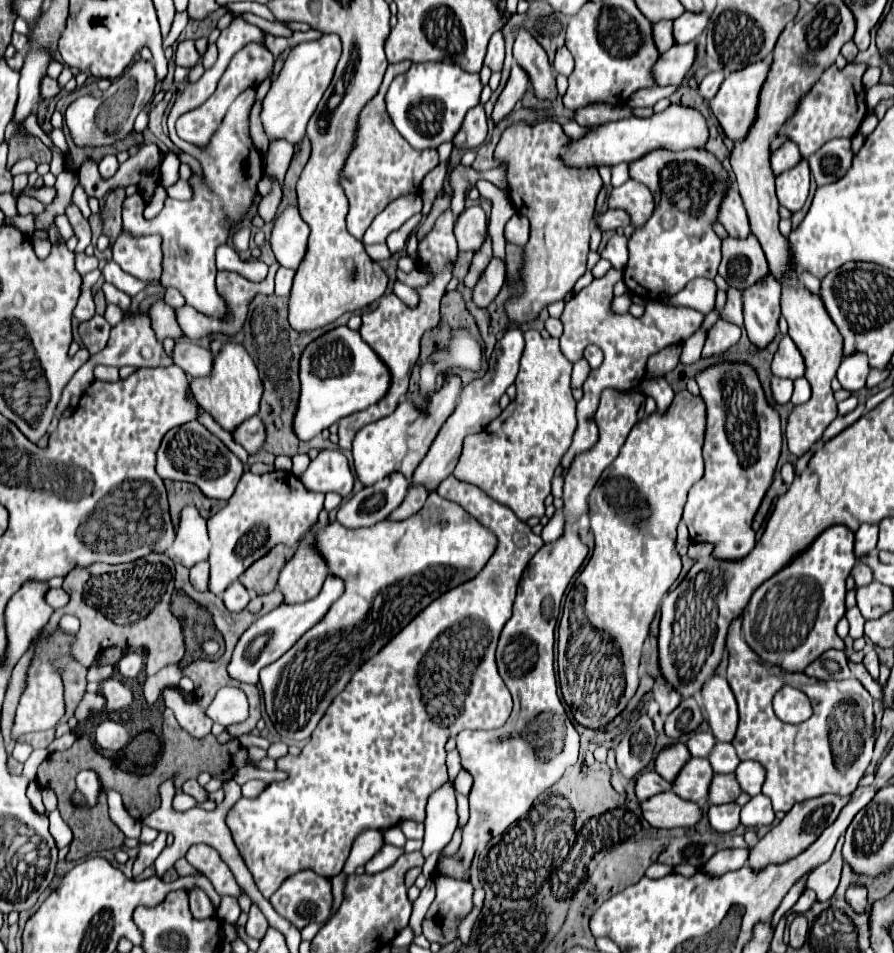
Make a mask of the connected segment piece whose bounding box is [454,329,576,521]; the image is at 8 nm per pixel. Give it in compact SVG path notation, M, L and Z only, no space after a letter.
M528 329L524 333L524 341L526 341L526 347L524 347L524 353L520 359L518 377L514 382L516 398L502 411L502 415L498 419L494 419L484 431L480 431L476 435L468 435L464 439L462 457L454 469L456 479L468 481L468 483L480 487L494 501L510 507L520 521L544 515L544 499L550 495L552 475L554 475L562 455L568 451L568 447L572 443L572 433L576 429L576 401L574 401L572 389L570 389L572 363L560 355L558 339L554 339L554 337L542 339L542 335L536 329Z

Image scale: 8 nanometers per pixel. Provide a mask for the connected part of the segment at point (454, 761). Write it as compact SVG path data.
M456 749L447 752L446 765L450 779L454 779L454 777L458 775L458 771L461 770L460 759L458 759L458 755L456 755Z

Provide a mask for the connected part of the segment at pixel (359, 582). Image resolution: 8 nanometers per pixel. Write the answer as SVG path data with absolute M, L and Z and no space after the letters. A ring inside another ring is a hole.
M432 493L426 499L424 507L406 521L380 521L364 529L348 529L334 521L324 531L320 531L316 543L318 551L324 555L330 567L330 573L346 581L346 591L316 627L306 631L298 639L298 643L294 643L294 647L286 651L276 663L270 663L260 671L266 711L276 731L282 737L298 737L298 741L312 735L332 699L340 691L344 691L352 675L360 669L362 663L366 663L366 659L374 657L392 637L396 637L422 609L426 609L442 593L458 587L458 583L466 583L468 579L476 577L496 549L496 537L486 527L482 527L460 505L442 499L438 493ZM374 603L376 615L368 617L368 611Z

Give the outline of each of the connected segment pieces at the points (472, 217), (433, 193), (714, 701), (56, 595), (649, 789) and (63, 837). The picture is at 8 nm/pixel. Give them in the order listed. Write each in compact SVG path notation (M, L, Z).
M480 205L466 207L456 223L454 223L454 237L458 241L460 251L478 251L486 235L486 215Z
M440 163L430 171L421 184L421 197L423 199L422 214L425 216L430 212L438 192L442 189L443 183L448 174L448 163Z
M710 677L702 689L702 703L710 729L718 741L732 741L738 727L738 709L734 693L724 677Z
M50 589L48 595L46 595L46 599L48 599L48 603L54 609L60 609L60 607L64 607L70 601L70 597L68 597L68 593L64 589Z
M644 771L644 775L640 775L640 779L636 779L636 795L640 801L650 799L652 795L670 791L672 785L666 779L660 779L660 775L656 775L656 771Z
M56 809L56 811L52 811L48 817L50 817L50 831L52 831L52 837L56 839L58 847L68 845L68 843L72 841L72 831L70 831L70 827L62 821L60 811Z

